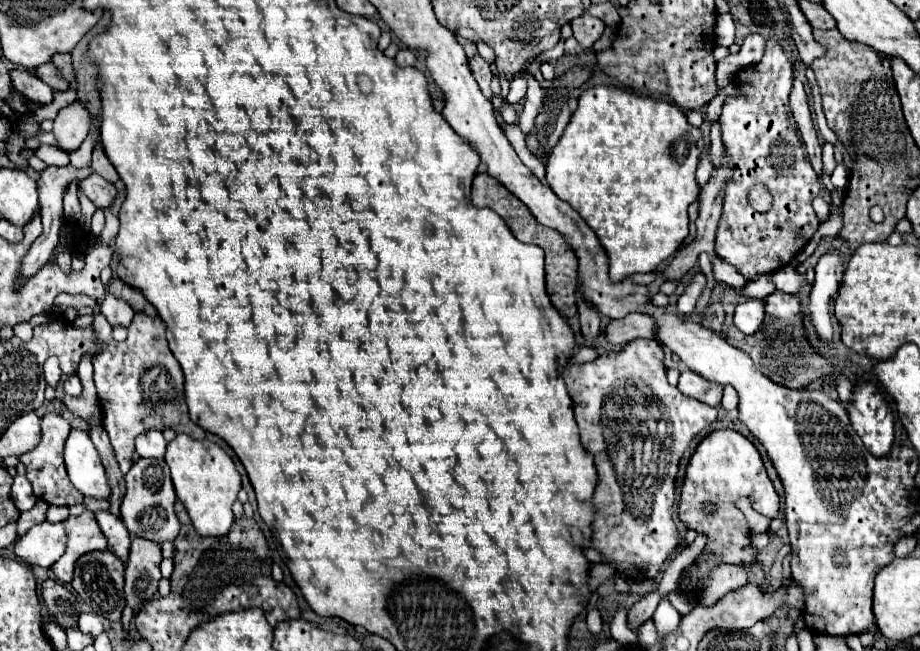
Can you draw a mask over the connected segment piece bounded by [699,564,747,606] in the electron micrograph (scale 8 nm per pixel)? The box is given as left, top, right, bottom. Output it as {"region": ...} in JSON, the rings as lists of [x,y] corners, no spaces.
{"region":[[[721,564],[711,572],[711,578],[707,580],[707,586],[699,596],[699,603],[703,606],[715,604],[723,594],[727,594],[731,588],[739,588],[747,582],[747,572],[743,566],[729,566]]]}

